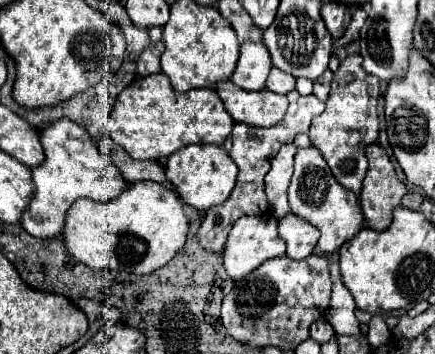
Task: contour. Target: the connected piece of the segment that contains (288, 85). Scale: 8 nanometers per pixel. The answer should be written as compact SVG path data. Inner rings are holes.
M271 68L269 72L269 78L267 78L267 84L265 88L269 88L271 92L279 92L279 94L287 94L295 88L295 78L293 76L287 76L287 72L279 72L279 68Z

